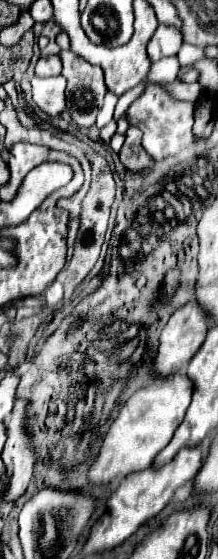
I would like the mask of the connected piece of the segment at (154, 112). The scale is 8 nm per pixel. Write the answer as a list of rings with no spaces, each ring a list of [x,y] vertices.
[[[147,86],[145,94],[129,106],[127,120],[131,126],[137,126],[143,132],[143,148],[157,162],[177,156],[187,144],[197,142],[189,128],[189,102],[169,96],[161,86]]]

